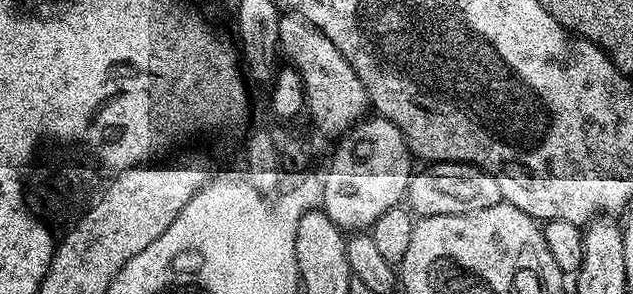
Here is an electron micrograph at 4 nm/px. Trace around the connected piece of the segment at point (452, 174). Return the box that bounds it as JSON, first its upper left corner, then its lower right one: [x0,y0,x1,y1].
[407,162,502,217]

